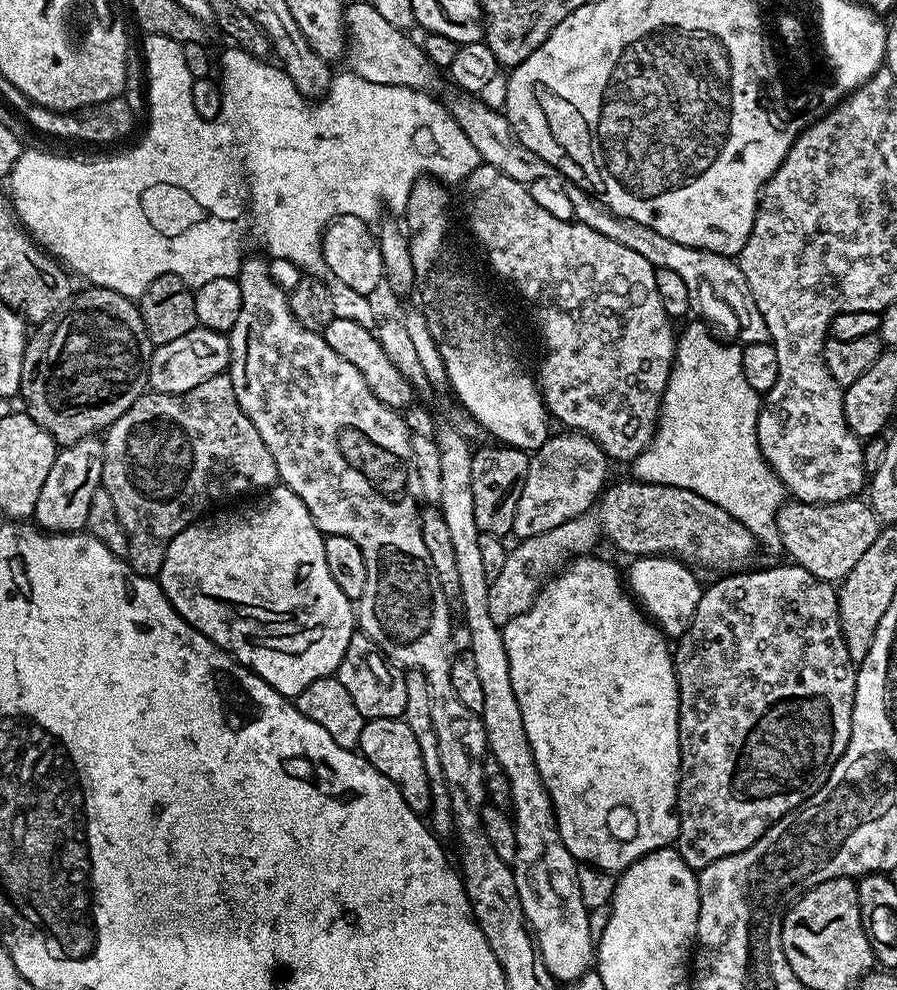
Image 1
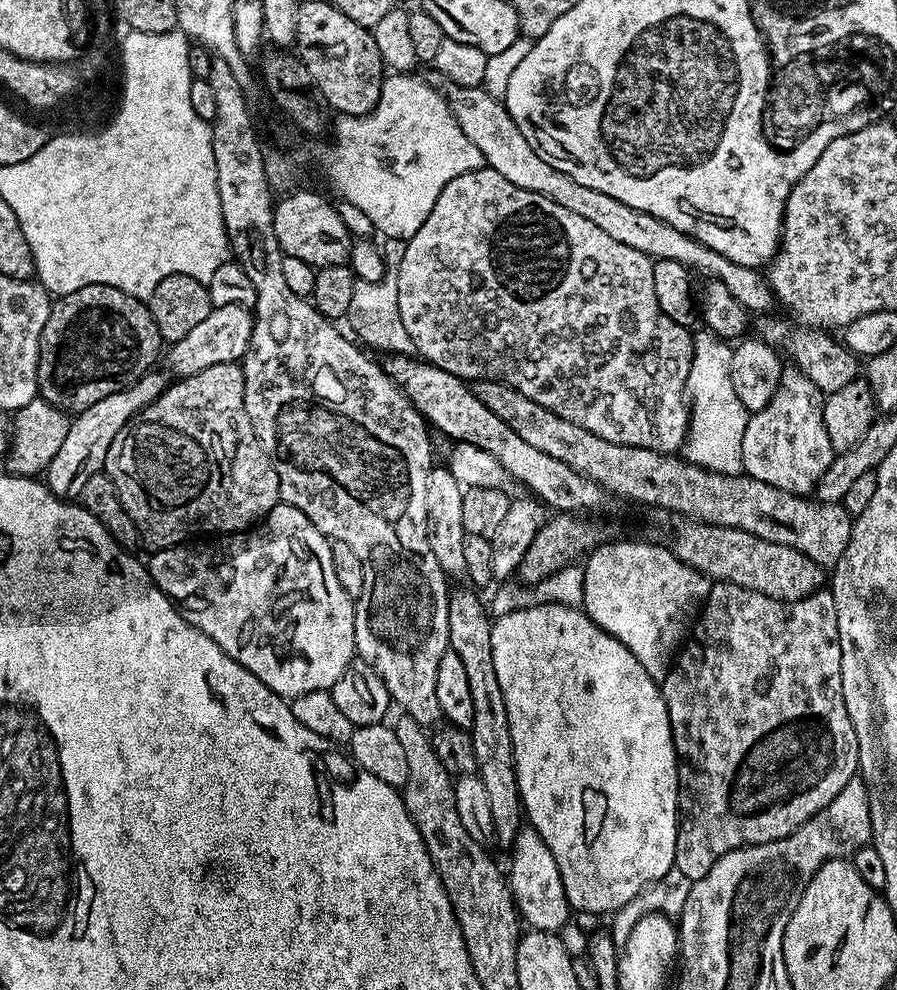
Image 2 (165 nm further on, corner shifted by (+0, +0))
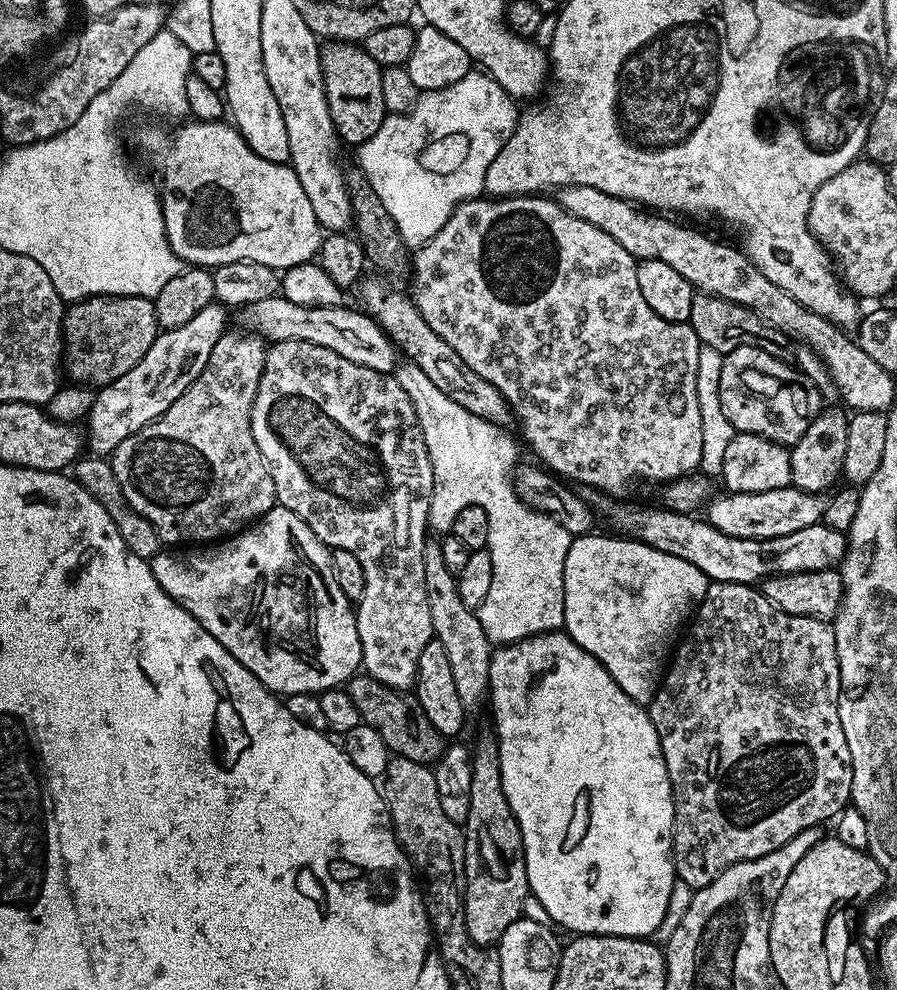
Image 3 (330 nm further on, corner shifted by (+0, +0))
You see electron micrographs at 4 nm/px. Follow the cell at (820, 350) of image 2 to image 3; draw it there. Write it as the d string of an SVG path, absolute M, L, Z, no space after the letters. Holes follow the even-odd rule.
M700 292L694 298L694 306L690 310L688 323L692 325L694 334L698 334L701 345L713 348L719 352L733 352L738 346L754 346L758 350L766 350L779 360L788 360L793 355L793 345L788 345L790 336L781 328L766 323L757 312L752 312L746 306L730 302L726 298L718 298L709 292Z

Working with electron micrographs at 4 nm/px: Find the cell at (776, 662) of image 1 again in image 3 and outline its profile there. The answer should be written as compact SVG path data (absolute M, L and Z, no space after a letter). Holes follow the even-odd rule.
M712 582L708 585L703 602L695 609L691 624L692 633L679 641L671 657L670 667L663 673L662 683L656 689L656 697L647 705L647 710L648 716L654 722L654 730L658 730L662 758L670 774L674 806L672 860L676 864L676 878L695 890L714 882L714 878L718 878L722 870L738 862L762 858L762 854L770 854L770 850L778 850L778 846L786 846L786 842L802 834L802 830L823 825L823 820L831 821L839 816L849 807L852 799L852 759L850 746L846 746L846 734L842 734L842 722L838 718L840 667L834 627L828 620L786 614L768 603L763 591L750 584Z

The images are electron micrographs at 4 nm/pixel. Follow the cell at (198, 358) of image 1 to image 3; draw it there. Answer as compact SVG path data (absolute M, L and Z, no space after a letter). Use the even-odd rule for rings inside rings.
M277 294L270 298L262 298L262 302L248 304L239 309L238 316L249 333L264 337L265 341L277 344L287 340L310 342L314 346L322 346L334 350L342 358L354 362L358 366L366 366L366 370L378 370L389 374L395 373L398 367L398 349L388 337L377 320L373 320L367 312L359 307L327 308L326 306L298 306L298 302L290 302L284 295Z

